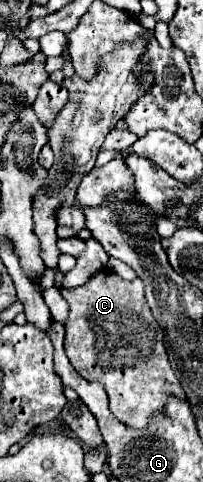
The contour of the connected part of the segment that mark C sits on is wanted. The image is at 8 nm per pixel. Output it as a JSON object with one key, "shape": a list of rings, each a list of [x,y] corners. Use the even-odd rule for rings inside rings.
{"shape":[[[99,270],[83,286],[61,290],[61,294],[71,308],[69,320],[65,322],[65,352],[79,376],[83,376],[87,382],[103,384],[109,396],[109,408],[117,420],[121,420],[133,430],[143,430],[151,424],[153,416],[163,414],[165,404],[171,396],[185,400],[183,386],[179,384],[167,360],[167,350],[163,346],[163,330],[155,322],[151,308],[147,306],[141,278],[127,282],[109,270]]]}

